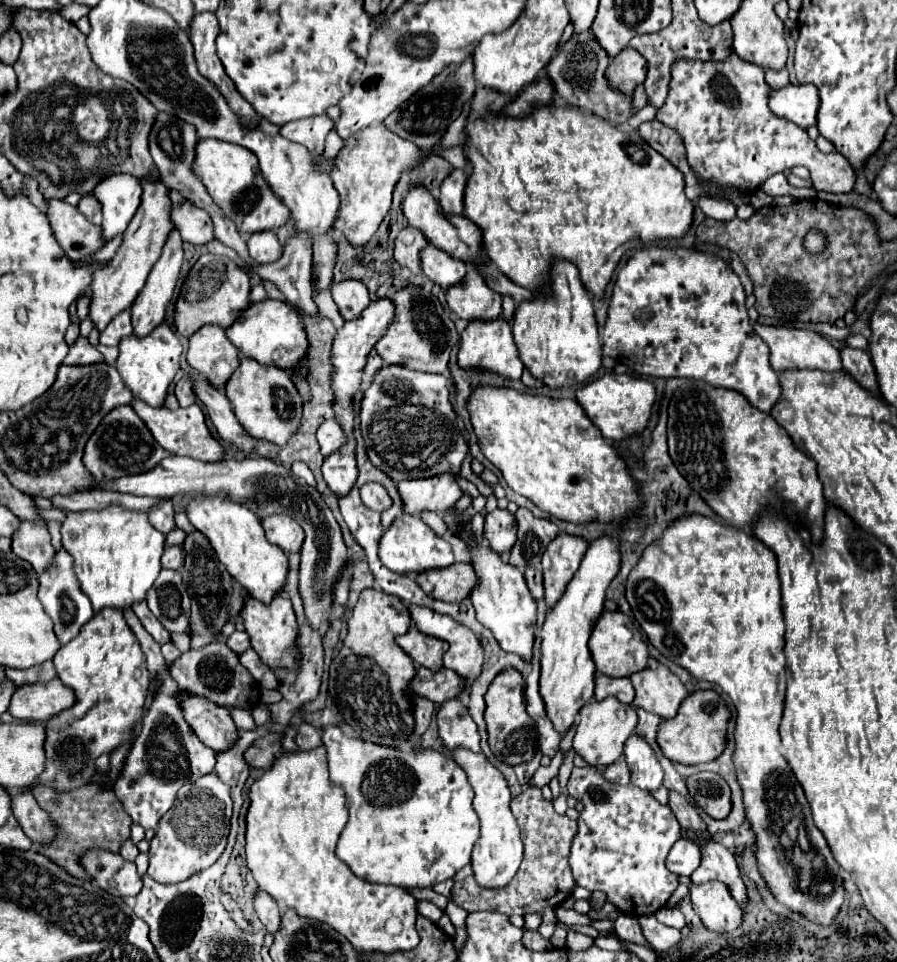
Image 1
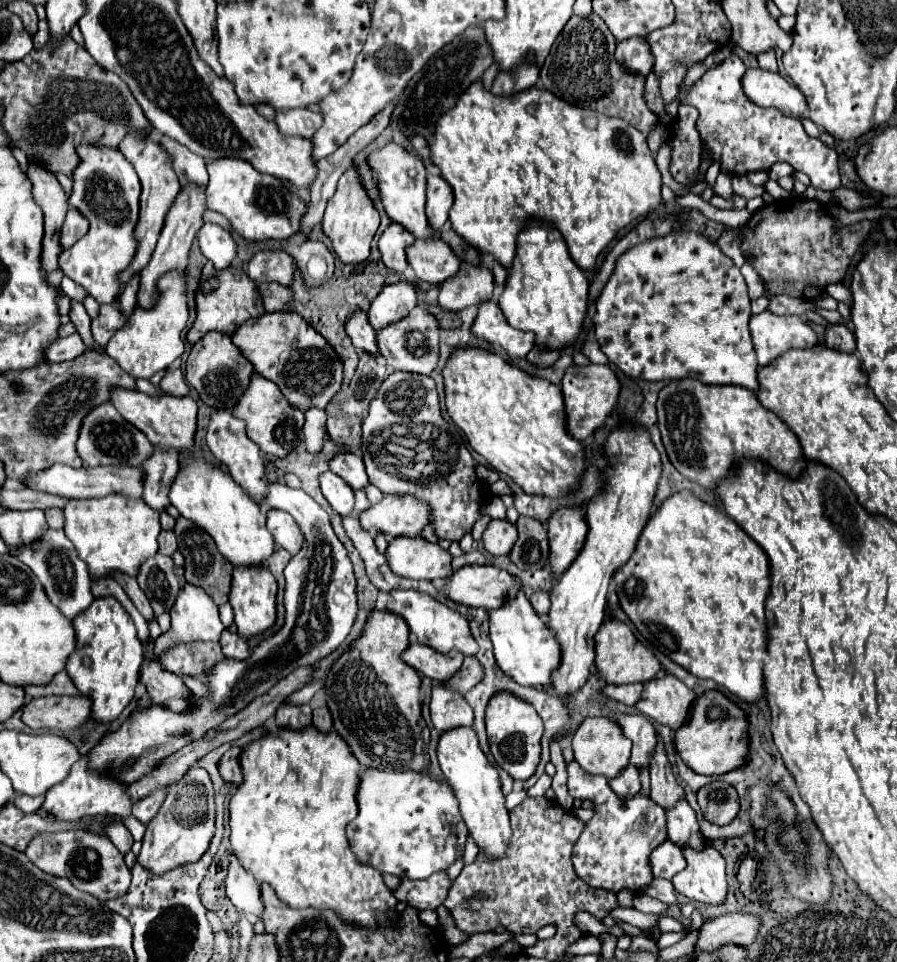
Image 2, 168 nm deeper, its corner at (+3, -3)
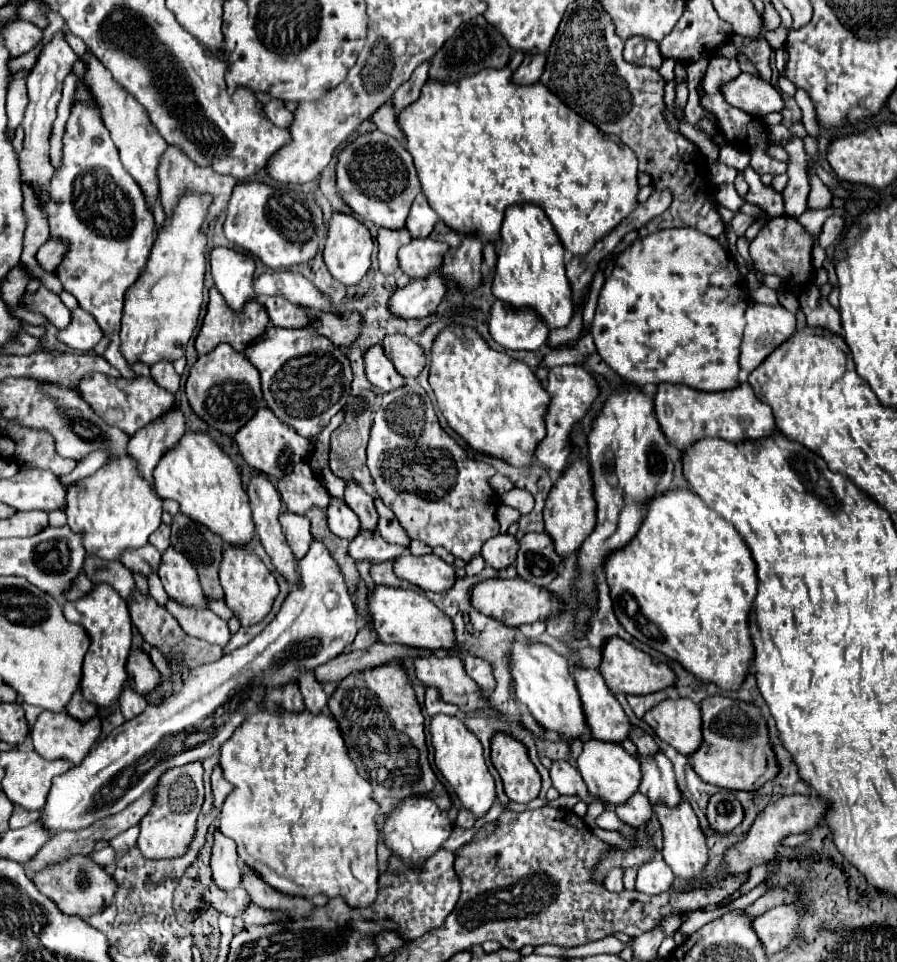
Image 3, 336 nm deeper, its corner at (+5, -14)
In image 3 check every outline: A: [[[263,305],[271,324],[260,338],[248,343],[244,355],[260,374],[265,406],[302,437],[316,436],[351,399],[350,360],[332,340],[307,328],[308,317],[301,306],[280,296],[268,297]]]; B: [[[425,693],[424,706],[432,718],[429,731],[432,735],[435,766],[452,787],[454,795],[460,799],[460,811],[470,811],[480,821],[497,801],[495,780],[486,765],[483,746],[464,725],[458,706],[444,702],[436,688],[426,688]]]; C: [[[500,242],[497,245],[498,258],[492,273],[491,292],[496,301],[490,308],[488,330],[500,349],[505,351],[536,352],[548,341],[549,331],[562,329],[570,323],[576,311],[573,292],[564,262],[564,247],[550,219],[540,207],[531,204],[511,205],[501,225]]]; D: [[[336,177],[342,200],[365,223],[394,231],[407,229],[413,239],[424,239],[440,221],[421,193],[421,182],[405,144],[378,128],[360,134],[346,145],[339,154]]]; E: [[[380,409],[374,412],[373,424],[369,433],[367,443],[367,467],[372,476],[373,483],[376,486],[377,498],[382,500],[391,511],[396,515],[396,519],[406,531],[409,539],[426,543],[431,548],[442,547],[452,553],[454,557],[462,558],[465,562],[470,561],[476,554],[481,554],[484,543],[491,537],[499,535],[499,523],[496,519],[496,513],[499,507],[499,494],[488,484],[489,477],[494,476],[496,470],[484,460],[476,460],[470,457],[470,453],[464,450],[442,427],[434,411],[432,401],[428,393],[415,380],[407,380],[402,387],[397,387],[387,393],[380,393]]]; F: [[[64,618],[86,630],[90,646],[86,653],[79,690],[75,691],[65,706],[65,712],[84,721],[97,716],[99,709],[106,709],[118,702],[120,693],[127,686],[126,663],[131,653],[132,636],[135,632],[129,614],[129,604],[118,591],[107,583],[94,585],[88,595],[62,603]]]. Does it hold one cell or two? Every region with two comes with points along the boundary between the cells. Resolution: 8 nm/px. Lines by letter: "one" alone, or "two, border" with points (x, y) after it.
A: two, border (270, 324), (288, 327), (306, 328)
B: two, border (459, 714), (448, 715), (438, 713), (431, 717)
C: two, border (497, 300), (505, 302), (514, 309), (530, 309), (549, 330)
D: two, border (420, 191), (408, 209), (407, 228)
E: one
F: two, border (79, 690), (84, 698), (99, 708)

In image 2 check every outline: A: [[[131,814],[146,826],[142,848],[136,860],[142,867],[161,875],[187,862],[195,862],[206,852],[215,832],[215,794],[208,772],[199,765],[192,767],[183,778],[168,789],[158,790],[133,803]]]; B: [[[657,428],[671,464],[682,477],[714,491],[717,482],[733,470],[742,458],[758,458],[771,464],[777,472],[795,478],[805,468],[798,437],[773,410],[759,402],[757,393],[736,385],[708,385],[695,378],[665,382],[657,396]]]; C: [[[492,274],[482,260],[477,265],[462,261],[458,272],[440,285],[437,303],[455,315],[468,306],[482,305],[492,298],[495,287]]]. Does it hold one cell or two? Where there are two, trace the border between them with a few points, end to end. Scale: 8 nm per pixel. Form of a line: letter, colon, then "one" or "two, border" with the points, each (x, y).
A: two, border (167, 789), (157, 812), (144, 824)
B: one
C: one

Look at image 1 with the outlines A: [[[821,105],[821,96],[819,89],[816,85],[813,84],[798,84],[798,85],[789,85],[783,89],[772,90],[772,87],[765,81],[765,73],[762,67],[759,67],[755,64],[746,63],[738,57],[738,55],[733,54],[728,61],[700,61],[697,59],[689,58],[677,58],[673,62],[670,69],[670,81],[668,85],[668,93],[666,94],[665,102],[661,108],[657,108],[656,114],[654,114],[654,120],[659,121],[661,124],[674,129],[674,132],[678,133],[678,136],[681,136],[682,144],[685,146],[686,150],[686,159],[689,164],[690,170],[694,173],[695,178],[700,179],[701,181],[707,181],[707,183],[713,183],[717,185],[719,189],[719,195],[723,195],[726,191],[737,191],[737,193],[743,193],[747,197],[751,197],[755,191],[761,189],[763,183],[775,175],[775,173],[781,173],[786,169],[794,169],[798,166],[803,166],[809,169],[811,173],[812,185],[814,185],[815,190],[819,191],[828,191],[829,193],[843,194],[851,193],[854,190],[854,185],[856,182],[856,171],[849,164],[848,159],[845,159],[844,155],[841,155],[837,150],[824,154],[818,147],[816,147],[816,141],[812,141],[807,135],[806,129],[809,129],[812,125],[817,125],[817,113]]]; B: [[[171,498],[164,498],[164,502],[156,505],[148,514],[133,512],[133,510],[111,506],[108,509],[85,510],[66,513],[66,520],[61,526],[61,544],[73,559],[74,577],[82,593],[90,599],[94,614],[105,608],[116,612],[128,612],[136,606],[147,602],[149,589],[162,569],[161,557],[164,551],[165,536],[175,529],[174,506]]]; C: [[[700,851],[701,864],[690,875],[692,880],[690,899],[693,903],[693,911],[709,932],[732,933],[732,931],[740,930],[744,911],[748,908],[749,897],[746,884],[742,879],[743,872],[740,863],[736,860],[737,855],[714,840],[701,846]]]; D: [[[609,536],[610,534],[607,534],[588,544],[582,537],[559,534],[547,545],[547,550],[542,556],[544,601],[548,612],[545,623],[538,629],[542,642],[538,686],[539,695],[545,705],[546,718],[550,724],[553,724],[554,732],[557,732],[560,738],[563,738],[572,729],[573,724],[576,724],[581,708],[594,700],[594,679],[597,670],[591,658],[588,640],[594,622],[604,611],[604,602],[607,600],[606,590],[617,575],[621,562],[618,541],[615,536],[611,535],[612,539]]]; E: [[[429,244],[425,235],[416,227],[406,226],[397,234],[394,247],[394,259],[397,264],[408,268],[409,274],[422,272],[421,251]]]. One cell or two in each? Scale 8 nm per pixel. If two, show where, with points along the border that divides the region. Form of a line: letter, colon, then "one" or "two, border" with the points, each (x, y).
A: two, border (772, 90), (769, 94), (768, 107), (778, 116), (798, 124), (805, 130)
B: two, border (148, 514), (148, 521), (164, 536)
C: two, border (692, 882), (721, 881), (728, 890), (729, 895), (743, 911)
D: two, border (589, 544), (578, 568), (566, 584), (556, 605), (548, 612)
E: one

